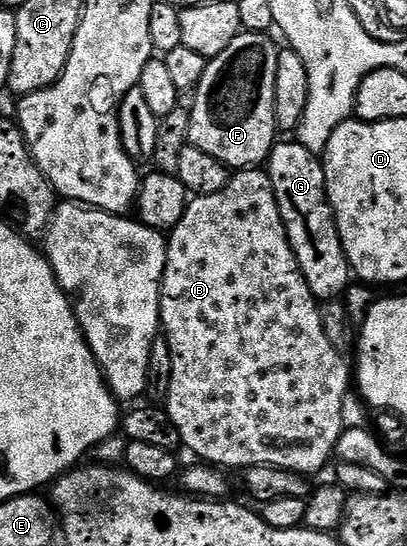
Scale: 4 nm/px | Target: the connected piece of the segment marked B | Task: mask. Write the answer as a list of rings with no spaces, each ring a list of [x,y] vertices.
[[[251,168],[249,170],[237,171],[237,173],[231,177],[229,184],[224,188],[220,188],[220,192],[214,192],[212,196],[200,194],[189,199],[180,224],[176,224],[176,228],[169,231],[168,234],[168,241],[166,243],[166,267],[164,268],[164,276],[162,277],[162,298],[158,301],[158,309],[160,311],[160,330],[166,337],[168,348],[171,349],[171,383],[168,384],[164,409],[166,415],[169,416],[172,420],[172,424],[176,428],[179,443],[181,443],[183,447],[186,445],[187,448],[198,457],[195,459],[201,460],[203,463],[209,464],[214,468],[226,468],[222,466],[238,466],[237,468],[245,468],[247,466],[275,466],[276,468],[291,470],[303,476],[311,476],[310,474],[316,473],[317,470],[324,469],[325,466],[329,464],[330,458],[332,462],[332,459],[335,457],[334,445],[337,444],[338,438],[344,429],[341,420],[341,404],[343,404],[344,398],[352,386],[352,370],[351,367],[350,370],[346,367],[345,360],[338,355],[341,354],[339,347],[332,345],[328,340],[328,336],[324,336],[324,324],[322,323],[319,299],[315,298],[314,293],[310,291],[308,284],[304,280],[304,276],[300,272],[298,261],[292,252],[290,241],[286,235],[284,220],[280,216],[280,208],[278,207],[278,201],[274,195],[272,180],[265,169]]]

